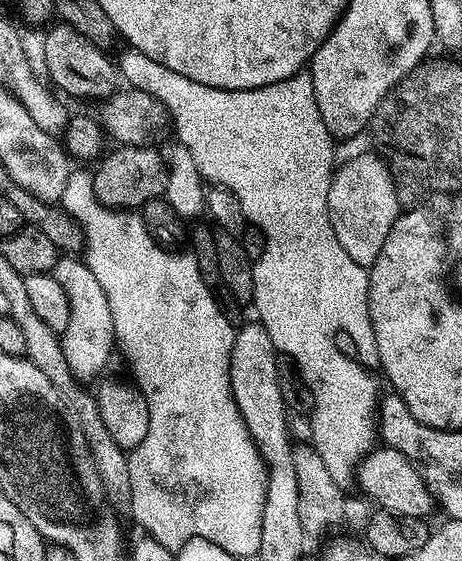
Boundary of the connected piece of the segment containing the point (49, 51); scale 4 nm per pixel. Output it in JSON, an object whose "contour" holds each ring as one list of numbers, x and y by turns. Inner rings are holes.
{"contour":[[61,22,55,25,42,40,42,60,46,63,47,74,50,75,49,83,59,93,67,92,68,95,79,96,82,100,109,100,120,88,120,73,115,61,111,57,109,60,103,49,88,42,88,38,84,38,84,34,80,34,72,26]]}

